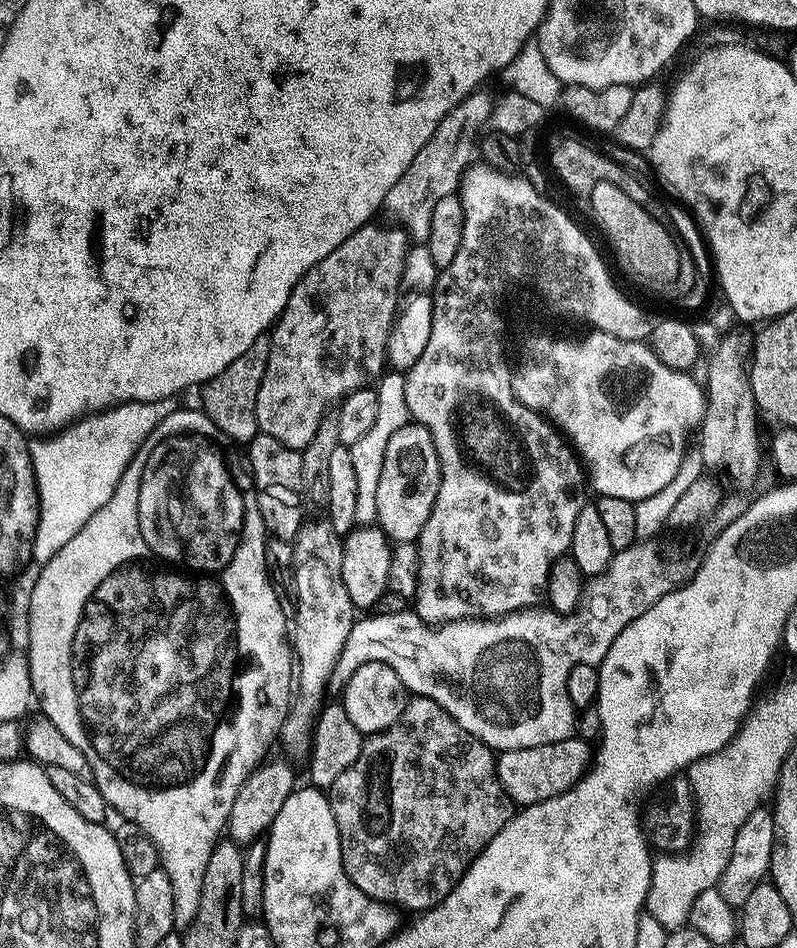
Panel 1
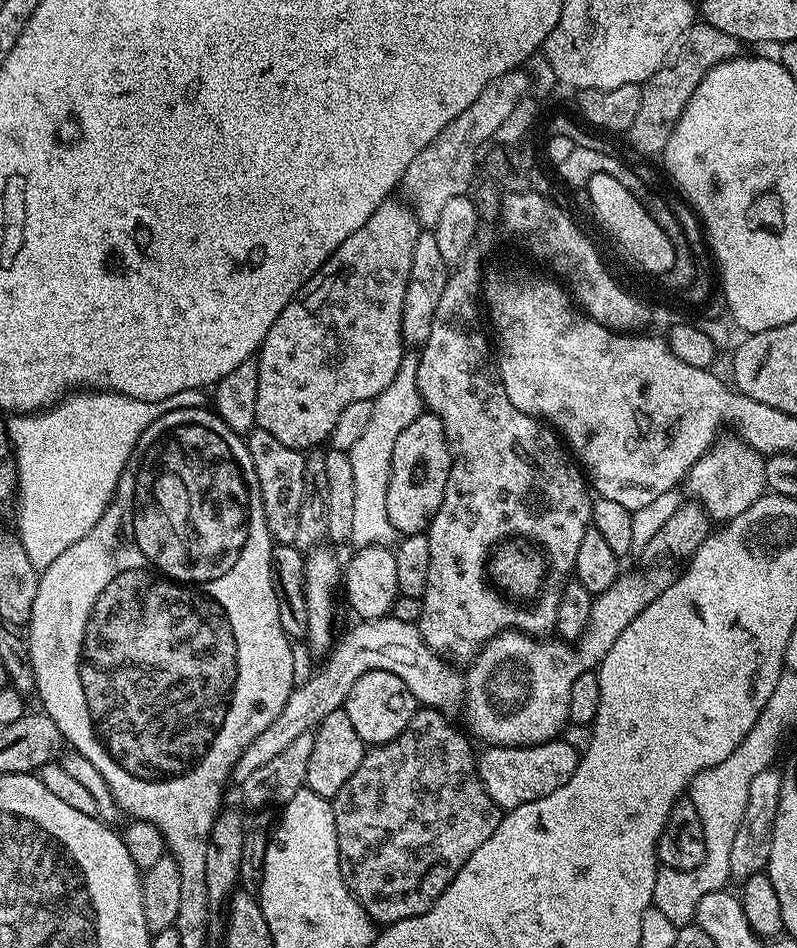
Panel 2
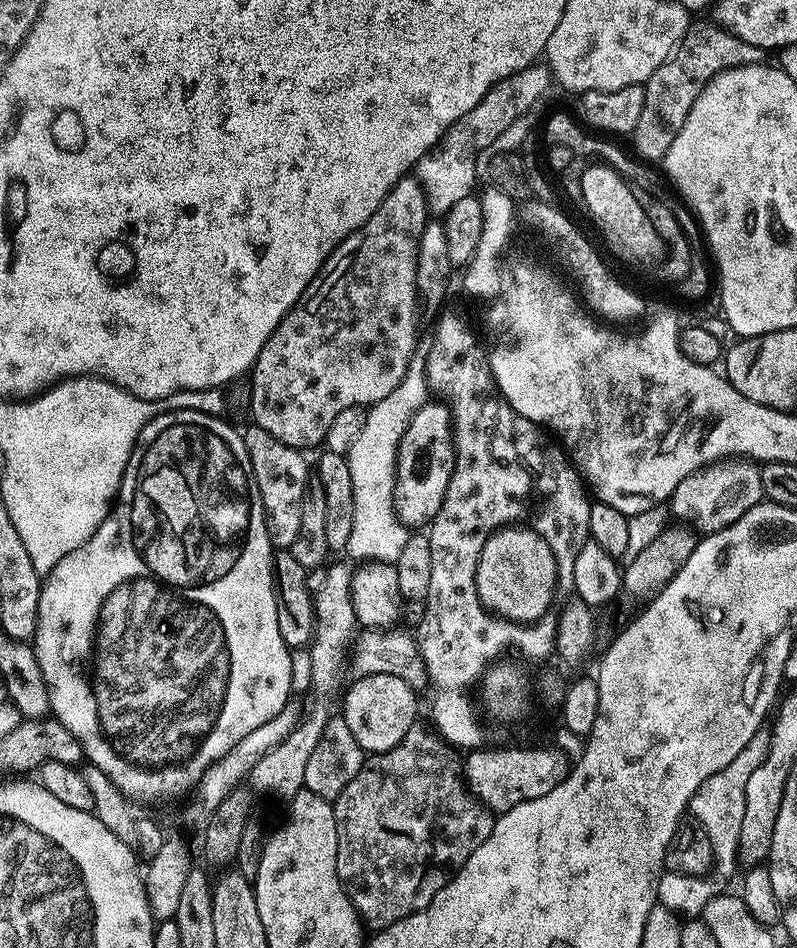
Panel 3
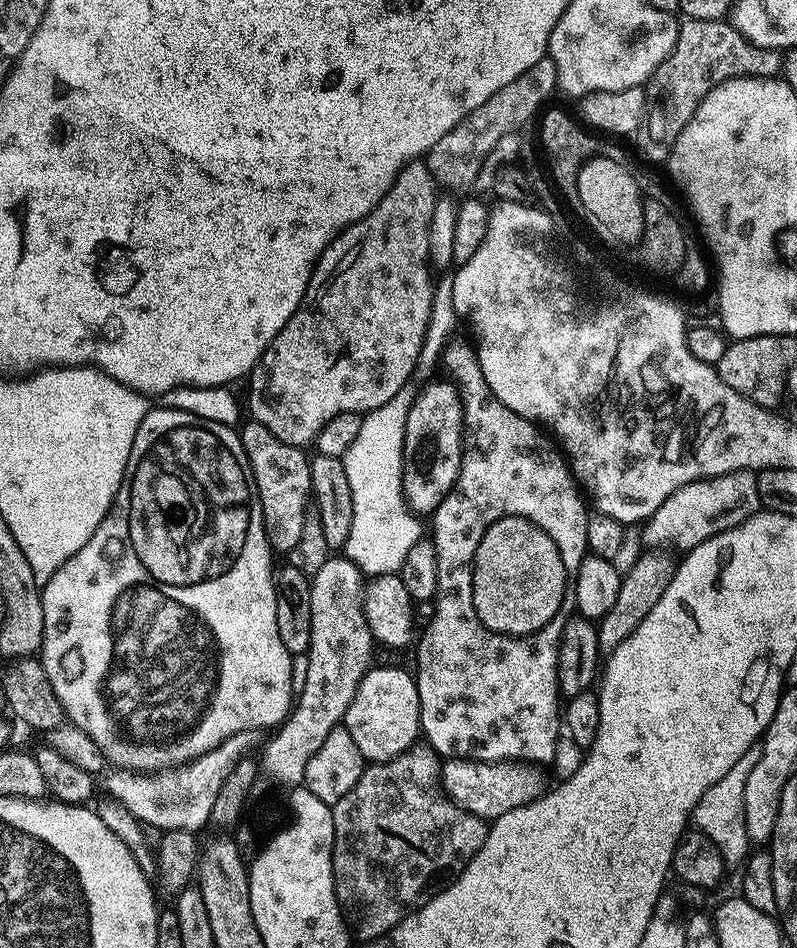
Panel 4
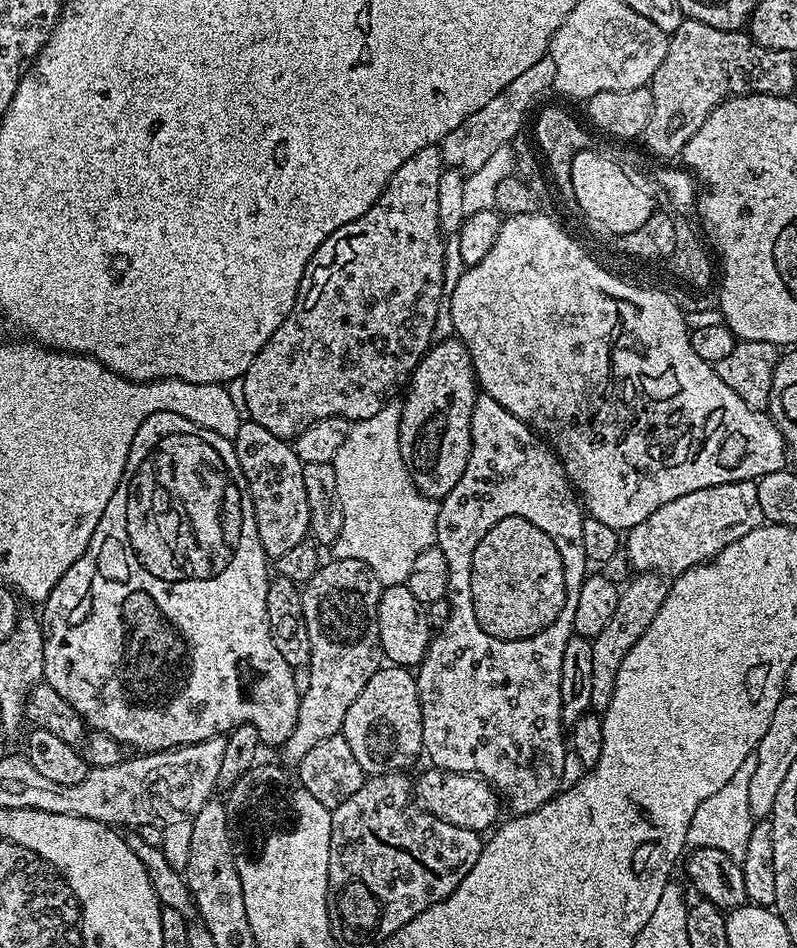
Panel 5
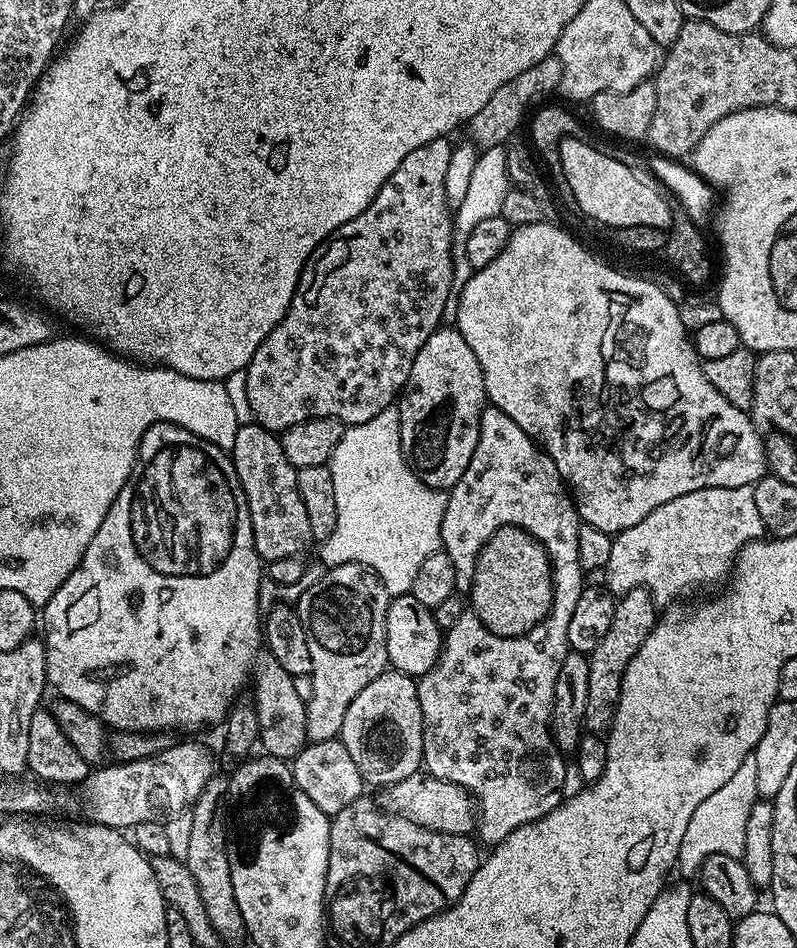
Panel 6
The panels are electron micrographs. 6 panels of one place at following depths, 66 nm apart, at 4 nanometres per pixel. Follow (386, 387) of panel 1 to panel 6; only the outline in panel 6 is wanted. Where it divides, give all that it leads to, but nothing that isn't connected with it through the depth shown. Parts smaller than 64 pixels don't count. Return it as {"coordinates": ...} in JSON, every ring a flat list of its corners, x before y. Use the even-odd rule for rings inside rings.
{"coordinates":[[393,406,374,414,361,424,345,427,334,454,327,466,334,478,334,503,338,505,338,522,334,522,334,534,320,545,320,560,328,568,339,564,364,564,376,573,386,586,389,597,411,593,418,566,430,558,430,554,441,551,442,514,446,514,448,492,423,484,414,474,412,465,404,457,400,441,402,412]]}

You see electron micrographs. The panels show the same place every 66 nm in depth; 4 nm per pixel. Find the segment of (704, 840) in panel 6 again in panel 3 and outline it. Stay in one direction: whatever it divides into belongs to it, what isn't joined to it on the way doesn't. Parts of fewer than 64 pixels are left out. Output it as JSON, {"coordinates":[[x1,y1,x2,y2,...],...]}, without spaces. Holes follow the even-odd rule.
{"coordinates":[[762,730,746,742,746,747,730,762,730,766,718,770,694,794,690,805,690,816,695,823,706,830,710,838,710,846,714,846,714,874,706,876,680,876,676,872,668,872,661,876,658,882,656,895,659,903,668,907,670,911,684,918,696,918,701,915,706,906,714,897,721,895,728,884,728,879,736,872,740,854,740,835,742,834,742,814,746,810,746,781,750,774,762,763,768,753,768,743,772,737,771,731]]}

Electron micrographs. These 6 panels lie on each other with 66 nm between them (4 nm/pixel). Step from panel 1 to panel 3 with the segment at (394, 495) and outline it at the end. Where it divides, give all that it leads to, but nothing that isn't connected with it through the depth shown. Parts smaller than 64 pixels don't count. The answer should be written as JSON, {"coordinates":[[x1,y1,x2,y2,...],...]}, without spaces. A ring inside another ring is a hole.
{"coordinates":[[444,402,424,404,414,414,414,418,410,418,410,426,406,426,404,436,400,440,400,449,396,455,396,512,399,513,400,520,404,524,409,526,431,525,442,506,442,498,448,489,455,465,456,442,452,430,452,409]]}

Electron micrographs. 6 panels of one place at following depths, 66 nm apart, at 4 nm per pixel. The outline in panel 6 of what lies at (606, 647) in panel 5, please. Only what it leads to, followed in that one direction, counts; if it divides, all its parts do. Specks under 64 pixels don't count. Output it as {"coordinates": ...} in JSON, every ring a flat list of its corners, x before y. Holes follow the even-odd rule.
{"coordinates":[[635,588,623,593,616,601,614,619,606,629,602,642,594,646,588,656,590,666,590,686,586,693,586,714,584,728,592,734,604,734,612,727,612,719,618,706,618,698,622,690,622,674,626,674,626,666,630,666,630,658,638,654,642,642,652,632,658,619,658,605,652,595,644,588]]}

